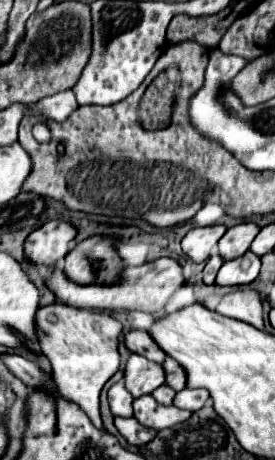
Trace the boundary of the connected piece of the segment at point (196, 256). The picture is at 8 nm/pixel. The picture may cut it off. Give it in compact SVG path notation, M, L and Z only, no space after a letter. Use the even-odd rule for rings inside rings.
M216 224L216 226L204 226L204 228L194 226L182 238L182 250L184 250L184 254L192 262L206 262L212 256L218 240L224 236L226 230L228 228L220 226L220 224Z

